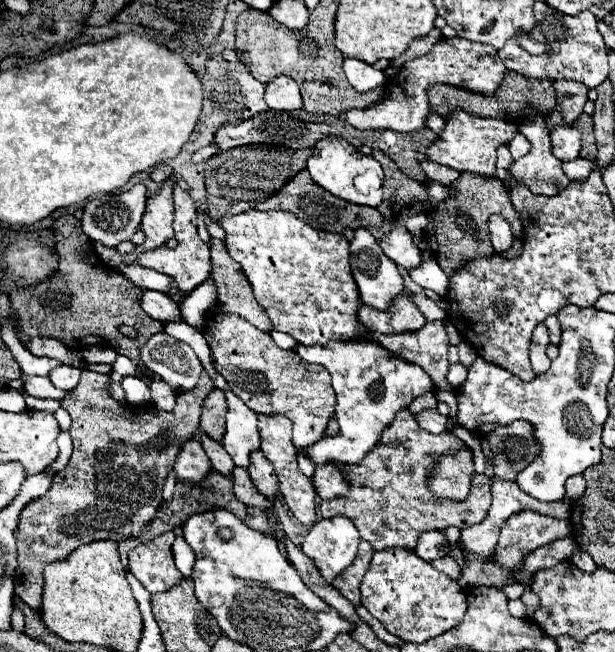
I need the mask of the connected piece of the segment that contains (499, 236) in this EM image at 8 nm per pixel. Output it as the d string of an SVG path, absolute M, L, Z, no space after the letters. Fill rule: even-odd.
M499 215L489 217L489 233L491 233L491 243L497 253L503 253L511 247L513 235L509 223Z

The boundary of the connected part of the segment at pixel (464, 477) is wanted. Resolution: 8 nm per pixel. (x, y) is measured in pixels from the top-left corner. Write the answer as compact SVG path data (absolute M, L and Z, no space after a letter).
M469 451L457 455L445 455L437 463L437 471L433 475L431 491L437 497L451 497L451 499L465 499L471 485L473 469L473 455Z

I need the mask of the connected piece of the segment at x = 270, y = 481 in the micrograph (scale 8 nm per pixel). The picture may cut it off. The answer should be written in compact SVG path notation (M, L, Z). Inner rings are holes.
M257 449L257 451L251 453L249 473L251 473L251 479L253 479L255 487L257 487L261 493L265 493L265 497L273 499L275 493L277 493L277 475L275 475L275 471L273 471L271 461L263 455L261 449Z

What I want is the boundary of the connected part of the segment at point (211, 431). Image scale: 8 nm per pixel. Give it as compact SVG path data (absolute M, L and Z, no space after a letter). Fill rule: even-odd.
M213 389L203 403L201 431L215 441L221 441L225 435L225 411L225 393L221 389Z

